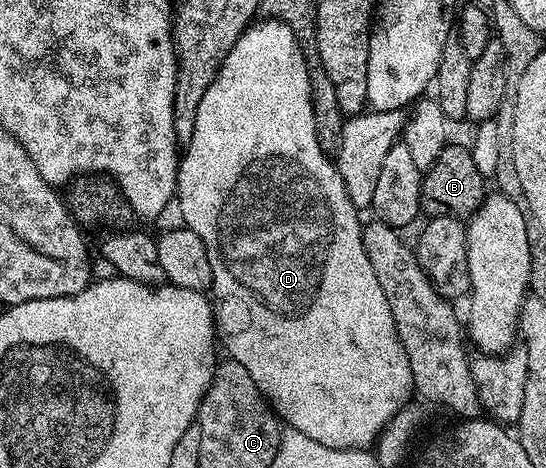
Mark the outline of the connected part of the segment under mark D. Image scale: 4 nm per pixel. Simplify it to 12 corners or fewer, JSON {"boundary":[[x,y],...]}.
{"boundary":[[255,20],[176,199],[216,337],[289,428],[415,392],[311,66]]}

